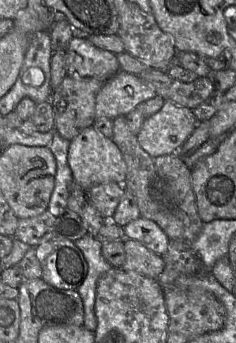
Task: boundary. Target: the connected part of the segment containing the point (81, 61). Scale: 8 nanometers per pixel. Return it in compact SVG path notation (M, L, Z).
M73 36L67 51L67 76L106 82L121 70L114 53L94 46L84 37Z

